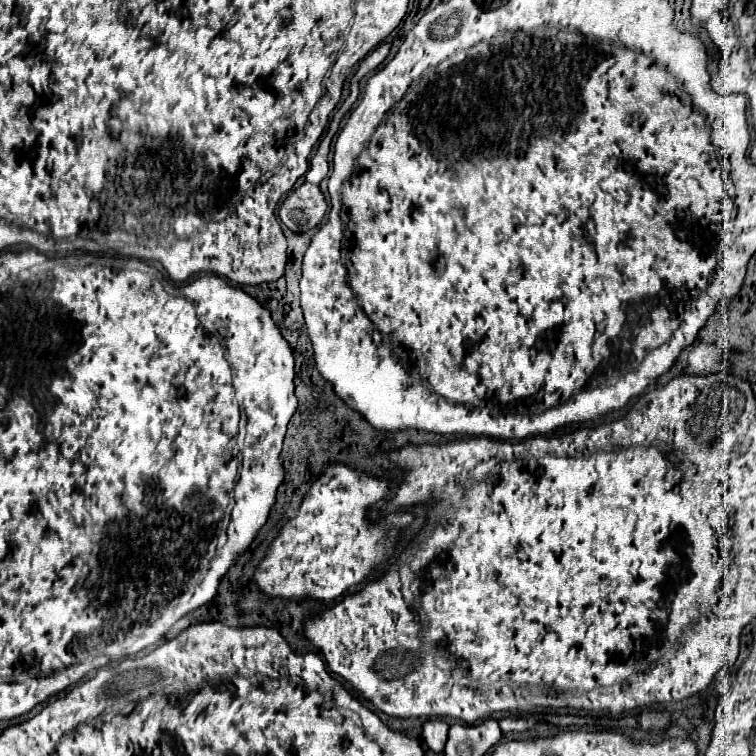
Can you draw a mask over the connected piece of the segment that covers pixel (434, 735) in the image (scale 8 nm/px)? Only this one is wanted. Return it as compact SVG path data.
M428 720L422 726L422 736L430 750L442 752L448 738L448 724L444 720Z

